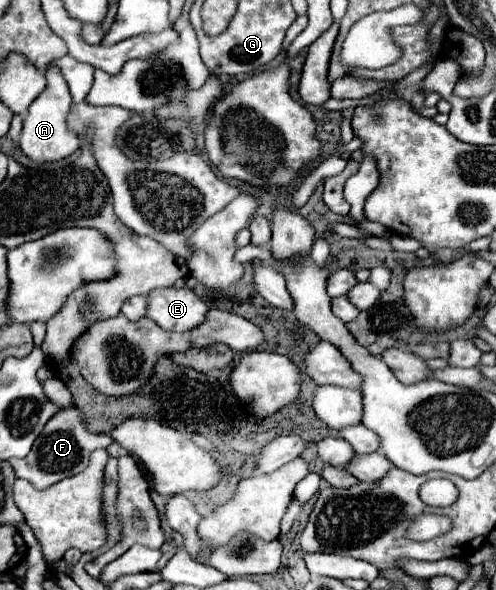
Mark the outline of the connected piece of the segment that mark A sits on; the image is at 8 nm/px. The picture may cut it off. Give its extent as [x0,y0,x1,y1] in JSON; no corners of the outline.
[18,67,80,163]

